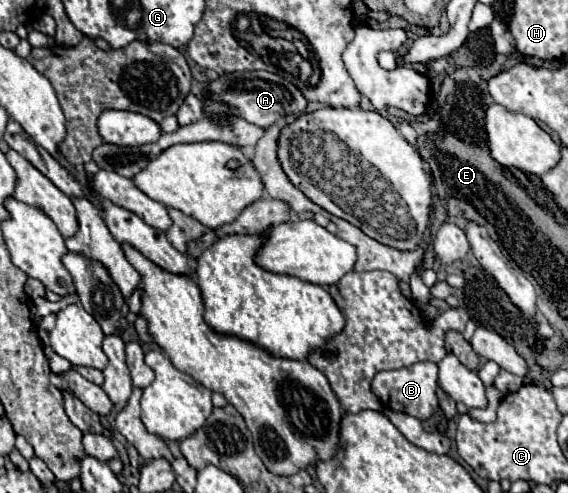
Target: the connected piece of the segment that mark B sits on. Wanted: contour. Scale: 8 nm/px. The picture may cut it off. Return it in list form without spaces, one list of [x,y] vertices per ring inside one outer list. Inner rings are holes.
[[[423,361],[423,363],[415,363],[403,369],[395,369],[395,371],[379,371],[373,381],[371,381],[371,391],[379,397],[379,401],[391,409],[391,411],[401,411],[407,415],[417,417],[419,421],[427,421],[433,415],[439,415],[439,423],[437,423],[437,431],[445,433],[447,431],[447,417],[443,415],[443,411],[439,409],[437,403],[437,365],[431,361]]]

